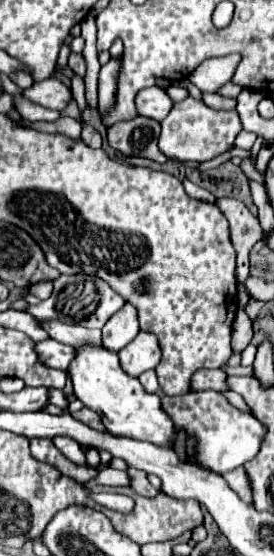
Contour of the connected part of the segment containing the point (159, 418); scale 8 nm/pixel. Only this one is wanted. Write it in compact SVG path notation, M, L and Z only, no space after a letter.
M102 347L78 349L78 355L72 361L68 375L70 379L94 379L94 381L84 381L84 385L76 391L76 397L80 397L86 407L90 407L102 417L106 431L112 431L112 435L128 435L132 439L148 441L168 449L174 445L176 427L170 415L162 409L160 395L148 393L136 377L130 377L120 367L118 355L114 351L108 351Z

